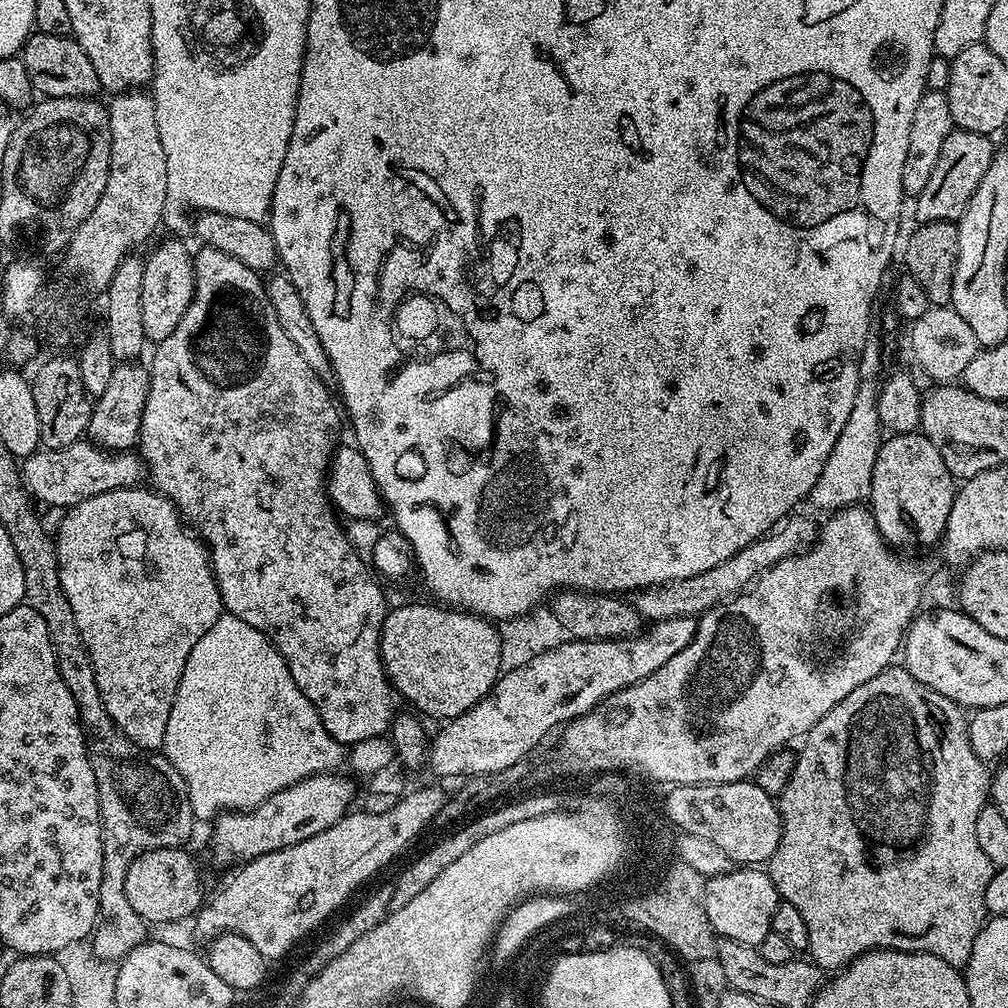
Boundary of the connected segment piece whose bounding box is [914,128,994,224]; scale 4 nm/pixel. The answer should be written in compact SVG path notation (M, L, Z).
M956 128L942 142L942 151L938 154L938 162L934 172L930 174L930 182L922 189L922 194L915 197L917 221L929 224L950 220L958 222L974 194L978 190L978 182L982 182L982 174L990 166L994 155L993 141L981 132L971 132L965 128Z

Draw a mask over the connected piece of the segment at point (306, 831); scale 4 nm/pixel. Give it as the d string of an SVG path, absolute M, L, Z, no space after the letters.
M321 772L318 776L308 776L305 780L294 782L294 786L286 786L286 790L266 798L266 802L257 808L221 811L211 825L212 840L216 843L221 862L247 862L262 854L294 846L334 826L348 815L353 807L352 795L356 792L355 786L340 775L336 772Z

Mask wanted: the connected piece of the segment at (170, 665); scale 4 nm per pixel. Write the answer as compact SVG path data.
M137 486L110 490L106 494L98 494L94 498L83 500L80 504L73 504L65 511L64 521L61 522L54 539L62 590L66 590L66 598L70 598L70 607L74 609L74 622L78 622L78 634L82 634L82 642L90 654L90 662L94 662L94 678L98 682L106 714L139 748L160 750L164 747L166 718L170 718L172 704L176 701L178 682L182 678L186 658L190 658L190 650L194 650L198 638L202 638L202 634L206 634L206 630L210 630L210 626L218 622L218 618L224 612L224 603L220 597L216 575L212 573L209 549L189 531L180 513L167 498L155 490L145 488Z

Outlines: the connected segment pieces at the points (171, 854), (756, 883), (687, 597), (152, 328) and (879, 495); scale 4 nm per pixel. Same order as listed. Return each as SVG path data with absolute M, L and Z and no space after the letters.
M149 848L128 867L124 892L128 895L130 906L134 906L134 914L138 914L149 925L170 922L174 919L186 918L200 911L205 903L204 884L200 881L200 868L190 853L178 848Z
M736 866L731 872L707 877L702 884L704 913L710 922L713 933L717 937L743 944L760 945L762 938L766 938L766 934L772 931L772 915L780 901L781 898L776 892L774 882L768 876L767 871L760 866Z
M792 514L783 521L782 526L755 540L738 554L731 556L724 564L714 566L714 570L706 570L694 578L673 580L672 583L651 588L641 588L630 596L630 604L641 617L649 621L673 620L679 616L699 617L701 612L713 608L715 604L723 604L725 600L751 585L760 573L765 572L780 560L795 556L797 552L809 547L818 535L818 524L808 516Z
M168 238L144 260L142 274L142 330L145 341L159 342L174 334L174 326L186 314L188 301L196 285L196 265L193 253L183 244L183 239Z
M919 431L898 432L889 435L883 441L874 462L872 475L872 494L870 511L876 519L876 525L883 533L885 541L897 540L900 544L936 544L941 543L946 518L950 518L952 499L956 497L957 485L950 470L946 468L942 455L934 442Z

